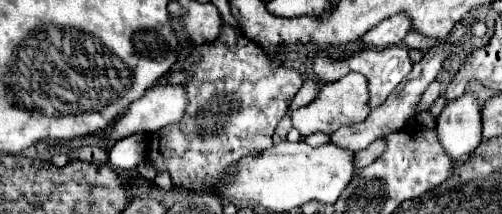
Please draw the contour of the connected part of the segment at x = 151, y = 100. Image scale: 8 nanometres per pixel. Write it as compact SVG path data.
M155 84L153 88L149 88L139 100L135 100L127 112L123 112L117 122L113 126L109 126L107 130L99 132L99 140L103 142L117 142L123 140L127 136L133 134L149 134L149 132L157 132L167 124L177 124L177 120L181 120L185 112L185 90L181 86L159 86Z

